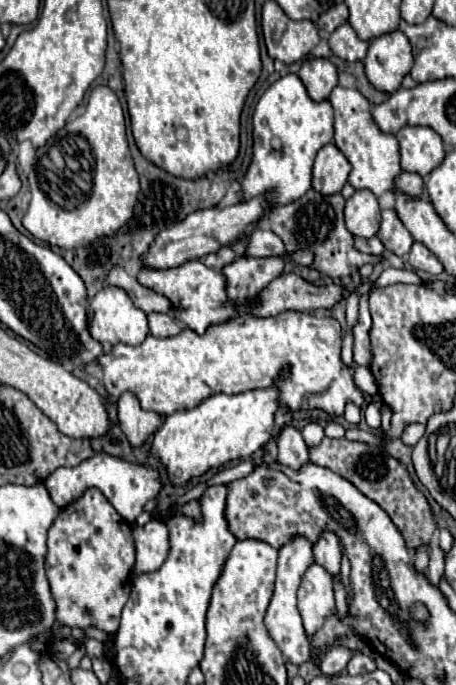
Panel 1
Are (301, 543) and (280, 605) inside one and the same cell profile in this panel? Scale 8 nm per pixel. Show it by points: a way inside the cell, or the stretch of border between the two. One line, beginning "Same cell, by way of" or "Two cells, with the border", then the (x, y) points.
Same cell, by way of (285, 596), (279, 605)

